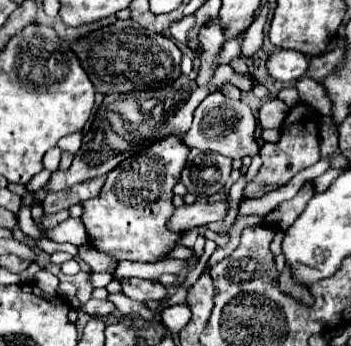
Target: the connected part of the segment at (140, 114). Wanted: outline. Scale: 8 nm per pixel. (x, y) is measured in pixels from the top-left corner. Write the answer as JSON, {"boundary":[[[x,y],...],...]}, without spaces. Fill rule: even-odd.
{"boundary":[[[221,64],[217,68],[211,84],[205,88],[199,88],[189,76],[179,76],[175,82],[171,82],[169,86],[165,86],[161,90],[107,94],[95,114],[95,120],[93,120],[89,132],[83,136],[83,144],[81,144],[79,152],[75,154],[71,168],[69,170],[55,170],[51,180],[47,182],[45,190],[47,192],[61,192],[61,190],[67,190],[67,188],[81,184],[85,180],[99,178],[99,176],[111,172],[125,158],[147,148],[151,142],[165,138],[169,134],[185,134],[187,128],[191,126],[193,112],[201,104],[201,100],[209,92],[219,90],[221,84],[225,84],[225,82],[235,84],[241,92],[251,90],[251,80],[247,76],[241,76],[231,66]]]}

